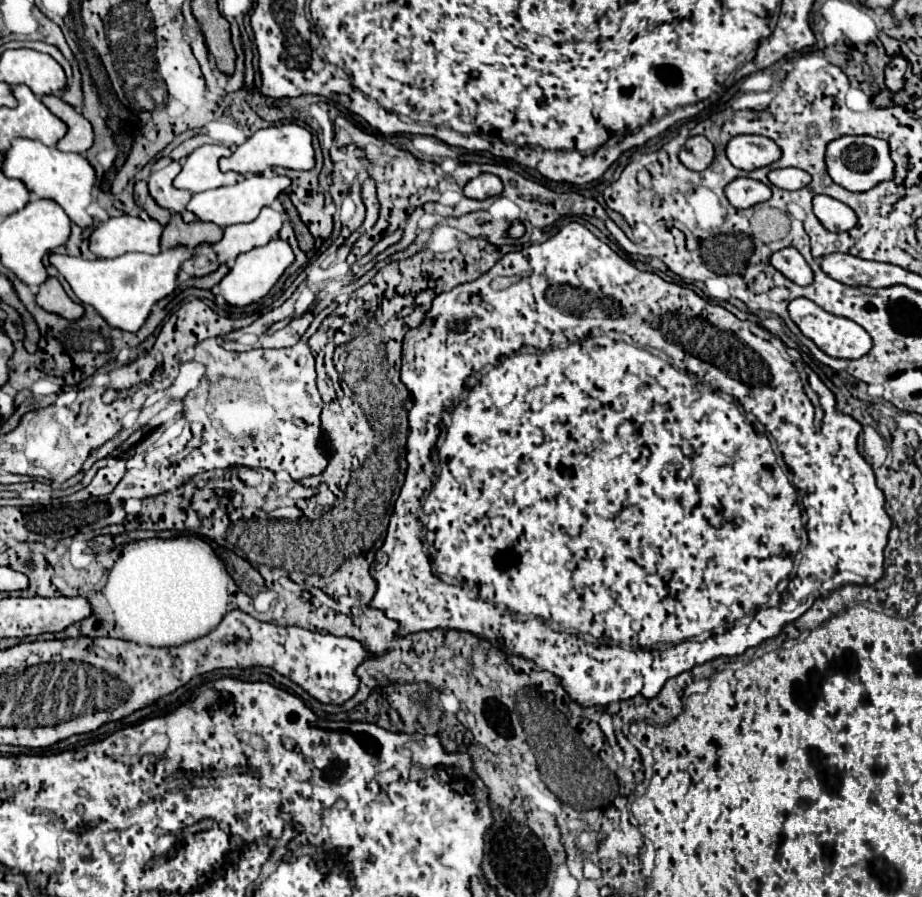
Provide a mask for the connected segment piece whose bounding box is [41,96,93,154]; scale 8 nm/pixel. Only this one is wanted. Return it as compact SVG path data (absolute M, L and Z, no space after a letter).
M43 96L41 102L53 112L57 118L61 118L67 124L67 134L57 142L57 148L63 152L87 152L93 146L93 130L89 120L79 114L73 106L63 102L57 96Z

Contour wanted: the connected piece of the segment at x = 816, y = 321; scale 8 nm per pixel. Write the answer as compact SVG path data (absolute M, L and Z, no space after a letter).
M795 298L789 302L789 314L791 320L799 326L799 330L811 338L819 350L823 350L825 354L833 356L833 358L861 358L871 350L871 338L869 334L855 322L841 318L841 316L833 316L829 312L825 312L821 306L817 306L815 302L807 300L807 298Z

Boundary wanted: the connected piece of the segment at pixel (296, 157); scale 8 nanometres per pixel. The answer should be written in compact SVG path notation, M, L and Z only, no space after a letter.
M281 124L281 126L269 126L257 130L251 138L247 138L245 144L241 144L229 158L219 160L219 168L223 172L239 172L239 174L261 174L265 168L281 166L291 170L311 170L315 166L313 158L313 146L311 146L311 132L299 124Z

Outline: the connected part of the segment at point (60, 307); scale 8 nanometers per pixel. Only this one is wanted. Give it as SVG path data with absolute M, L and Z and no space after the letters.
M49 278L45 284L41 284L39 294L37 294L37 304L41 308L45 308L47 312L59 314L59 316L63 316L67 320L79 320L85 314L83 306L73 302L65 294L65 290L61 288L57 278Z

